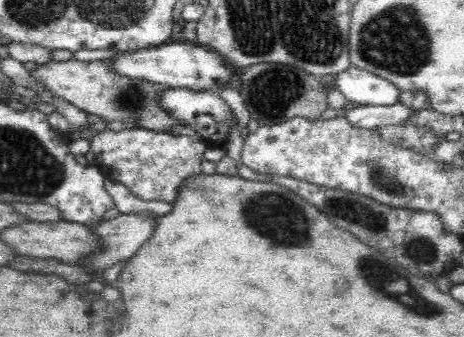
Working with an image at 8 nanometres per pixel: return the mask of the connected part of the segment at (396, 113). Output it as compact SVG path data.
M396 102L391 106L348 106L342 115L348 120L349 124L363 129L377 130L383 126L401 125L411 114L409 108Z

